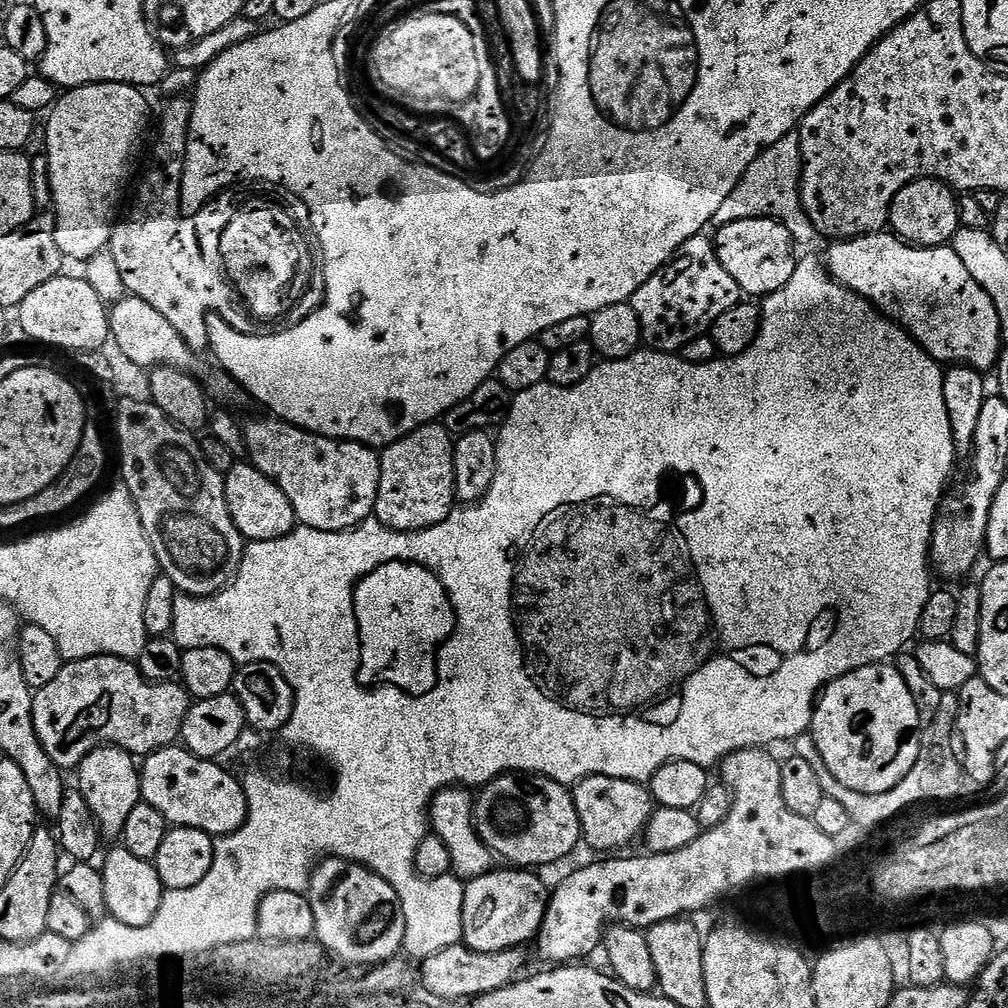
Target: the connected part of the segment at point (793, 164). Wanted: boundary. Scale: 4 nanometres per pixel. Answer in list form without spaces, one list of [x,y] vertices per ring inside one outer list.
[[[791,132],[782,139],[768,147],[754,163],[751,164],[738,186],[731,191],[730,197],[722,202],[721,207],[714,214],[711,225],[717,229],[730,222],[745,221],[746,218],[766,217],[777,221],[790,231],[795,243],[804,248],[817,237],[817,231],[805,214],[800,200],[800,133]]]

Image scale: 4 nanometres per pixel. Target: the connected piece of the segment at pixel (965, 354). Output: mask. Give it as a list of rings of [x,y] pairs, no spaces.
[[[887,231],[874,232],[870,236],[855,236],[852,240],[829,243],[826,267],[834,280],[849,288],[863,300],[869,300],[877,312],[898,322],[933,361],[941,360],[944,366],[974,368],[984,374],[995,369],[1000,358],[1000,311],[994,306],[990,294],[974,282],[970,270],[962,263],[959,251],[951,246],[942,248],[917,248]]]

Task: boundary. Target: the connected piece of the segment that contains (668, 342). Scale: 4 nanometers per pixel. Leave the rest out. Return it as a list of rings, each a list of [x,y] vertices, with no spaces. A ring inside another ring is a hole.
[[[701,234],[682,242],[676,253],[664,263],[664,267],[651,276],[638,291],[632,295],[630,301],[634,314],[638,314],[640,323],[640,339],[645,349],[654,352],[679,353],[686,346],[686,342],[694,342],[694,338],[705,335],[714,322],[718,322],[721,314],[726,314],[730,306],[741,303],[742,293],[738,282],[726,274],[726,266],[718,262],[715,243],[707,240],[707,235]]]

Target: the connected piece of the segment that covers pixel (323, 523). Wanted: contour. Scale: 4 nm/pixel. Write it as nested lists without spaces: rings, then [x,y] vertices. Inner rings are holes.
[[[267,418],[244,424],[247,459],[290,498],[292,513],[303,527],[323,532],[346,532],[375,513],[380,481],[380,458],[365,444],[335,440],[296,428],[285,420]]]

